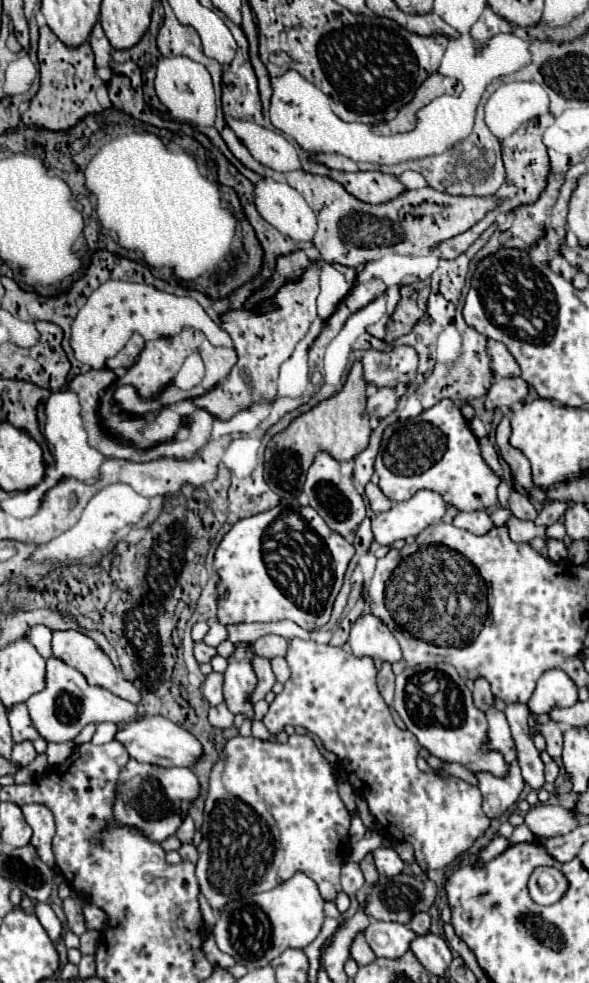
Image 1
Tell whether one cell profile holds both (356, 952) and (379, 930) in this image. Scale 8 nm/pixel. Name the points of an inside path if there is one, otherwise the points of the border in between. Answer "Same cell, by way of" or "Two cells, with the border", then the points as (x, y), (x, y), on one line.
Two cells, with the border (361, 937), (364, 937), (367, 940), (367, 943), (369, 944), (369, 947), (371, 947), (371, 949), (373, 950), (373, 953), (375, 953), (376, 958)

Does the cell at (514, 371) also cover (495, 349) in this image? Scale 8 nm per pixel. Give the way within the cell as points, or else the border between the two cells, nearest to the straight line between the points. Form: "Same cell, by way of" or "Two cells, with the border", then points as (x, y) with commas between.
Same cell, by way of (502, 364)

